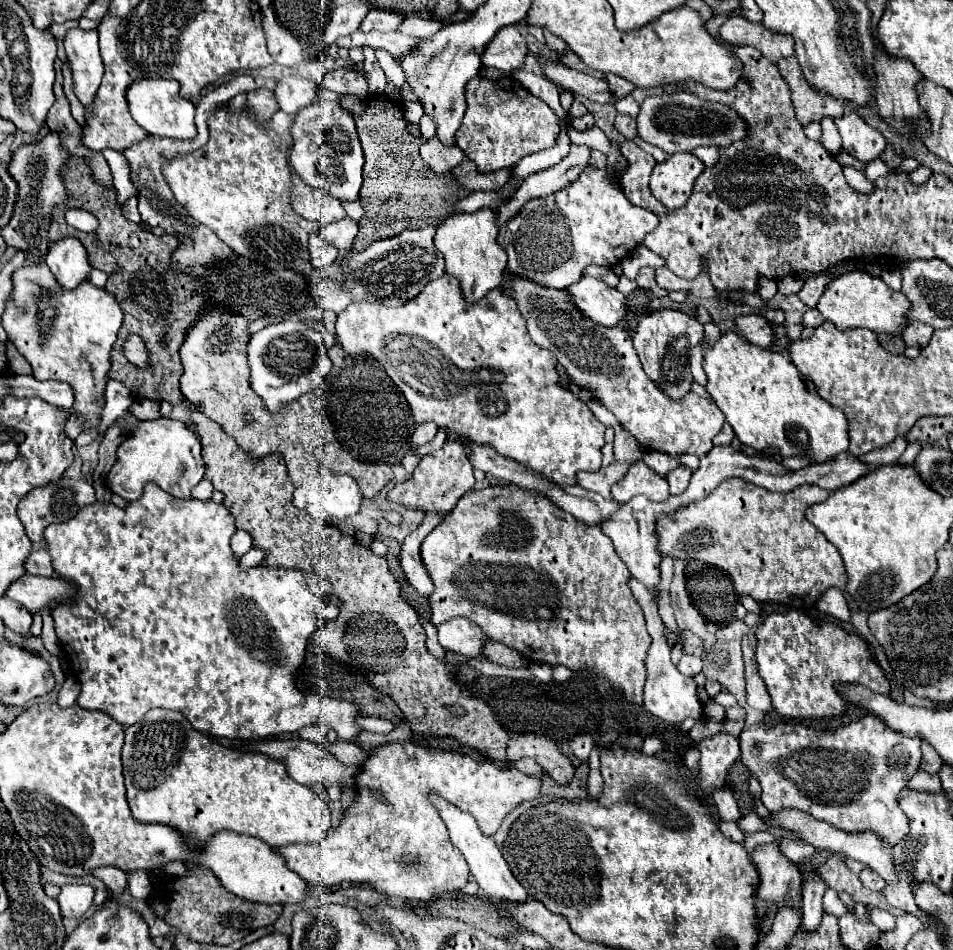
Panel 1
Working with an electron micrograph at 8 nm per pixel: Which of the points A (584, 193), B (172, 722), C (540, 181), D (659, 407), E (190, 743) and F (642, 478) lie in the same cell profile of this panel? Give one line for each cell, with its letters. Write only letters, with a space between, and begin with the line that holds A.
A
B E
C
D
F

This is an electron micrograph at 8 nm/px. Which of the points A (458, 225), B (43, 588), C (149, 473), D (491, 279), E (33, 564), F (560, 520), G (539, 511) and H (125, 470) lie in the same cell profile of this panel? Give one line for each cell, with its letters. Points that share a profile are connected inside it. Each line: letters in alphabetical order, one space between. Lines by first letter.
A D
B
C H
E
F G

